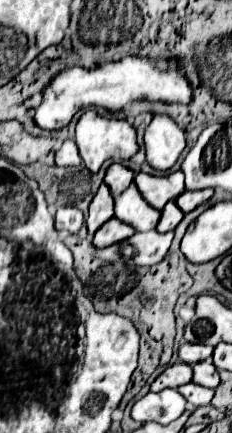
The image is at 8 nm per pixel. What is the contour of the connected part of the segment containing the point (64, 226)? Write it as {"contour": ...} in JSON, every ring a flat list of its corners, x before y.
{"contour":[[66,206,66,208,58,208,56,212,56,230,62,232,70,232,70,234,78,234,78,230,84,224,84,214,74,208,74,206]]}

